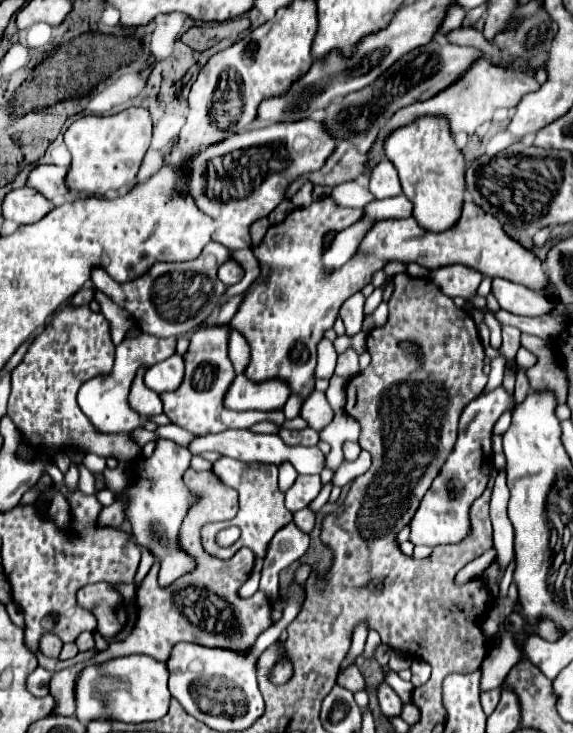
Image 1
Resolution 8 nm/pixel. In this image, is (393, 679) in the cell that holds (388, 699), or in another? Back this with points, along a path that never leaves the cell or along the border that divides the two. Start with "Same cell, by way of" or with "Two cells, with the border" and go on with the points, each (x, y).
Two cells, with the border (384, 682), (387, 682), (397, 692), (397, 695), (399, 695), (404, 704)

